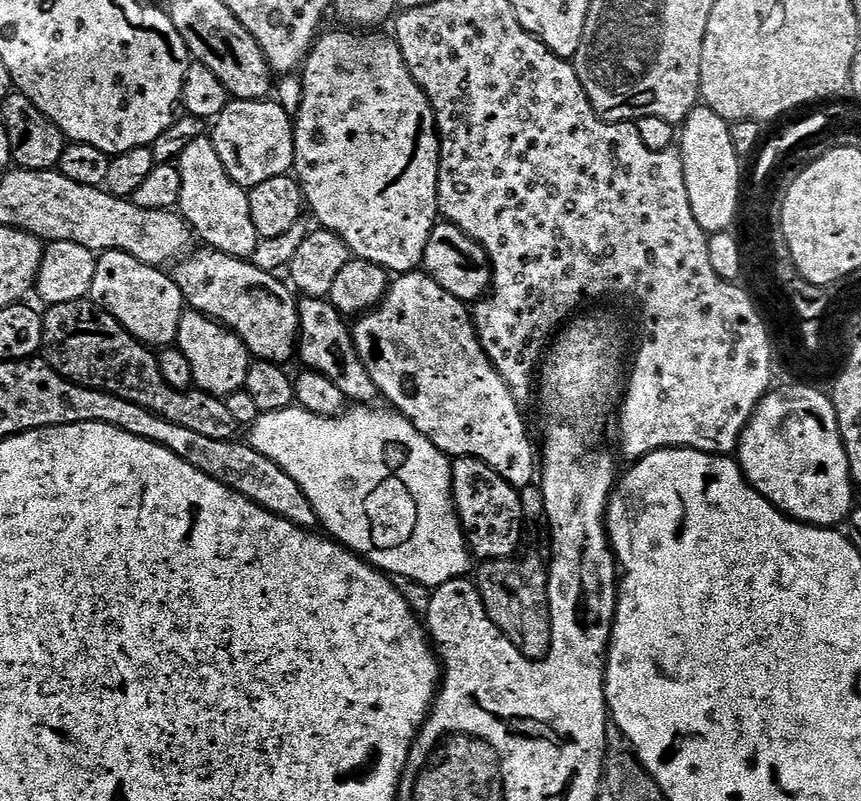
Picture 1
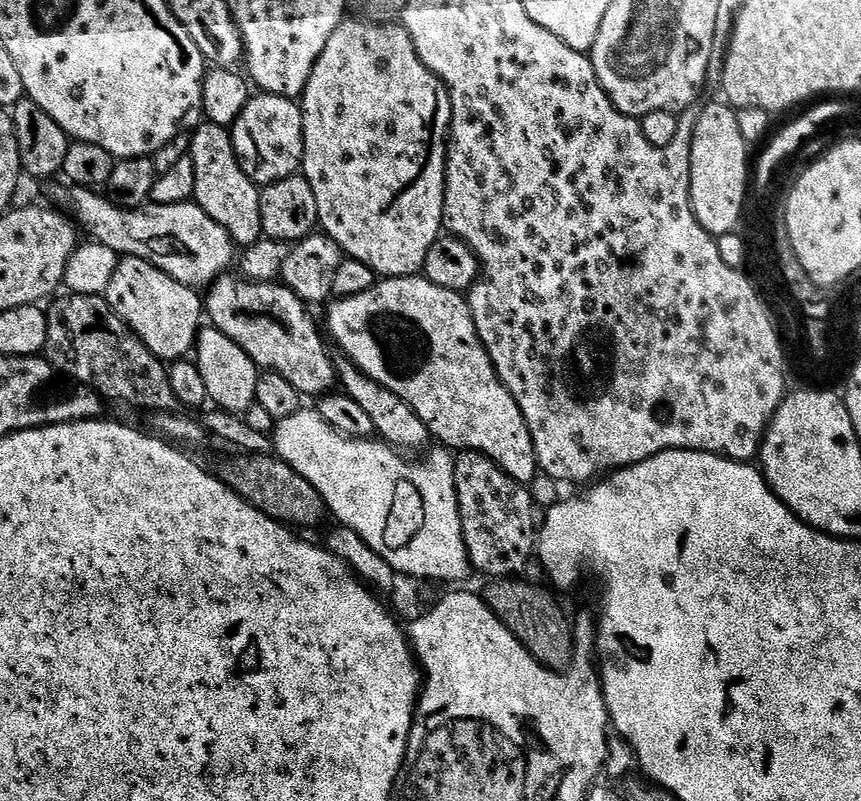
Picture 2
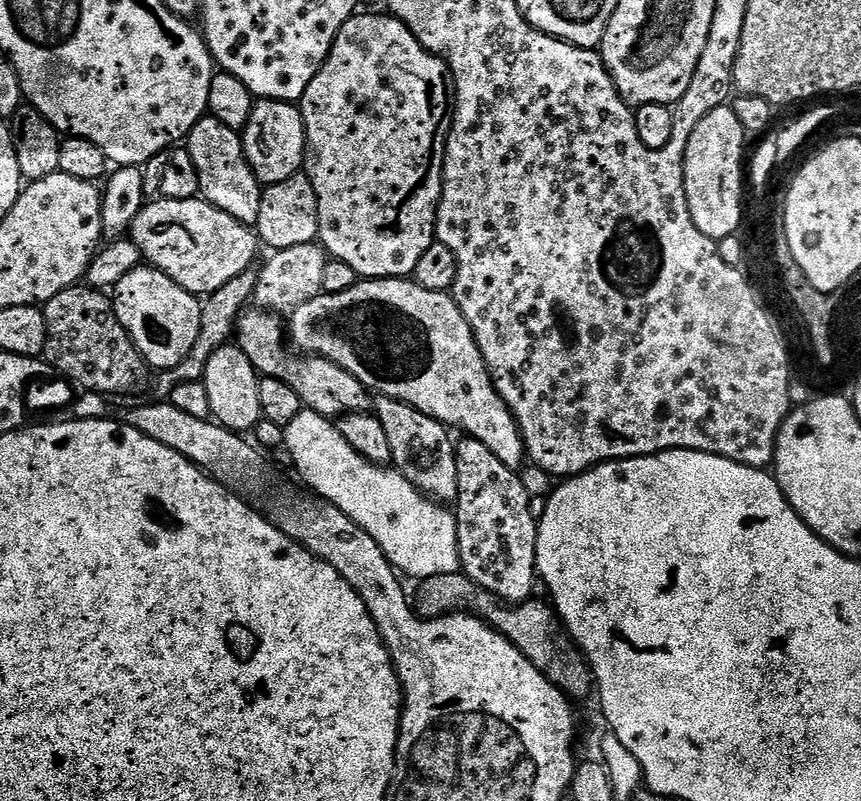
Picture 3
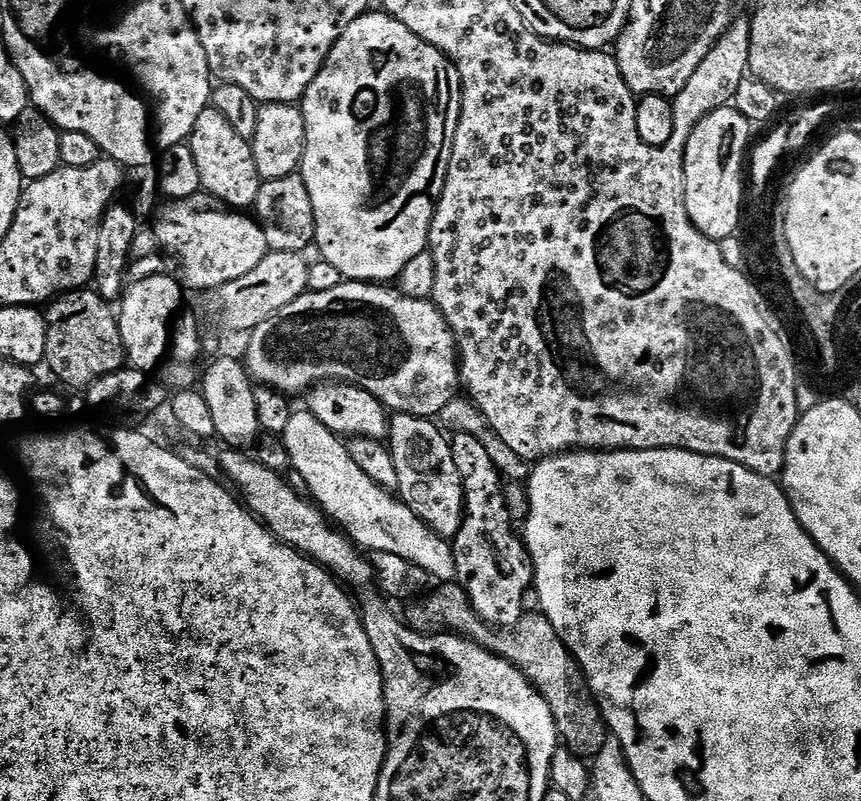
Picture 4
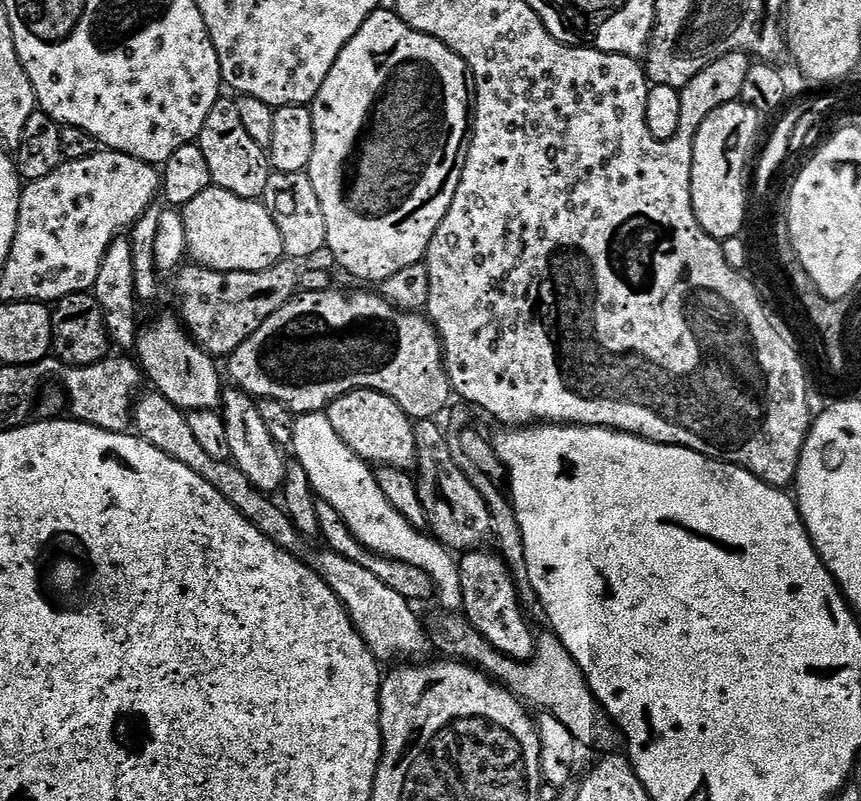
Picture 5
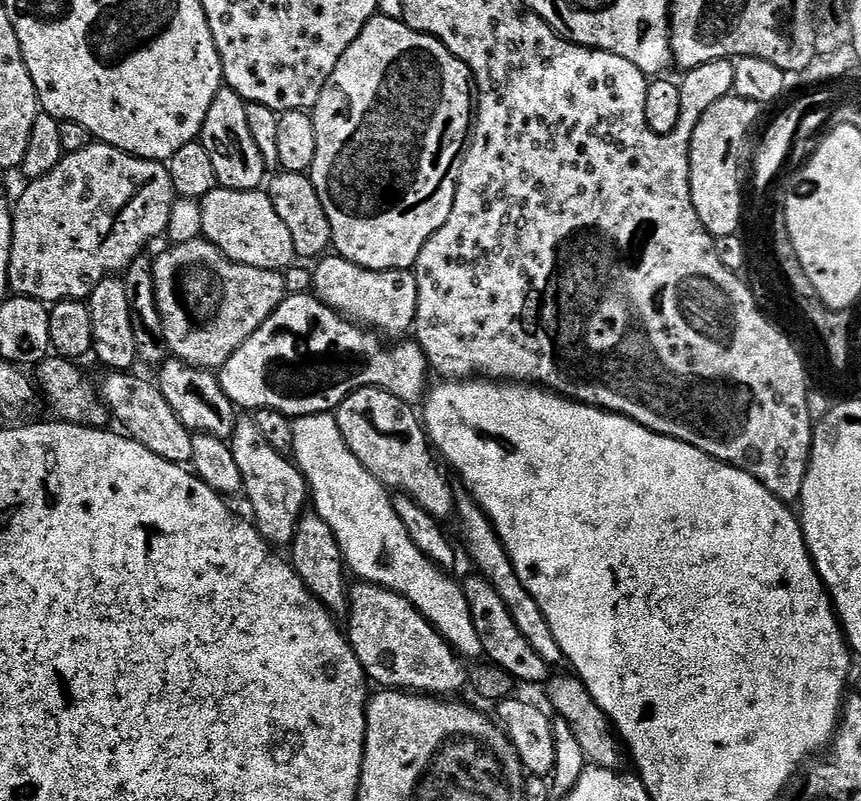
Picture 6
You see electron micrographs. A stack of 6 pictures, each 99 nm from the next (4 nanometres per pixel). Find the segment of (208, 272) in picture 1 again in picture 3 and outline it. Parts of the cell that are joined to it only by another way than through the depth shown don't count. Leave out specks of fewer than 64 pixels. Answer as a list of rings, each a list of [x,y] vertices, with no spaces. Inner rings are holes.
[[[259,306],[245,307],[235,323],[234,332],[235,343],[244,351],[246,358],[250,358],[257,373],[286,382],[286,386],[292,387],[298,398],[302,398],[307,411],[335,418],[347,412],[366,412],[373,407],[374,400],[369,389],[364,388],[354,374],[321,356],[297,354],[289,350],[286,347],[286,328],[277,313]]]

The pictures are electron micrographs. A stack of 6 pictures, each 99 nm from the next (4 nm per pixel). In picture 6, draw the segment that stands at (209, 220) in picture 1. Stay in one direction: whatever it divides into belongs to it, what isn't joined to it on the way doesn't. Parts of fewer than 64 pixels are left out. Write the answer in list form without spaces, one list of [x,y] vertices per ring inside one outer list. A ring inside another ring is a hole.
[[[231,90],[223,93],[222,100],[228,104],[222,105],[223,103],[221,103],[219,106],[211,108],[202,133],[202,143],[214,166],[216,183],[219,187],[230,190],[257,191],[265,183],[266,165],[250,134],[250,126],[246,122],[245,101],[241,100],[239,94]]]

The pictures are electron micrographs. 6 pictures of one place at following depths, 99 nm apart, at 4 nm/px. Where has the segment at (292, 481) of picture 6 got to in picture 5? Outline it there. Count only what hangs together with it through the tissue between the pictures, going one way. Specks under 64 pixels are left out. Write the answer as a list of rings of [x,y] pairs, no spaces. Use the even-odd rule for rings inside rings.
[[[232,386],[223,393],[222,415],[226,426],[226,442],[228,456],[233,464],[246,474],[246,478],[263,494],[279,493],[284,487],[284,461],[280,456],[281,449],[270,438],[266,424],[262,422],[262,414],[257,401],[246,392]]]

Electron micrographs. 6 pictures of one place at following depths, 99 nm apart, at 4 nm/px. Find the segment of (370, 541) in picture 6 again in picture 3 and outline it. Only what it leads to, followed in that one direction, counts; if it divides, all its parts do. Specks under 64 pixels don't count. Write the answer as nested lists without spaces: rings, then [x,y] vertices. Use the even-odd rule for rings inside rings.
[[[307,410],[300,412],[288,424],[284,442],[301,478],[309,484],[305,485],[358,522],[382,546],[397,573],[423,578],[461,571],[455,515],[417,489],[400,471],[385,470],[358,455],[350,442],[338,434],[329,417]]]

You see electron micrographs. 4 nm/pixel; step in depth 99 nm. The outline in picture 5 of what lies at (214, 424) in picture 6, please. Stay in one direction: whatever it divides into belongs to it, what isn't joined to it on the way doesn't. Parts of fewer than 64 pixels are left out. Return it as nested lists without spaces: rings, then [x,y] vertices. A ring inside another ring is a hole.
[[[175,315],[172,316],[164,316],[161,320],[154,321],[145,332],[143,329],[139,333],[138,339],[135,341],[134,352],[140,355],[138,364],[143,375],[147,379],[148,376],[152,379],[153,386],[151,387],[157,393],[166,397],[185,413],[219,409],[222,404],[222,387],[220,388],[220,372],[216,369],[217,361],[189,336],[188,329],[184,327],[183,323]]]

